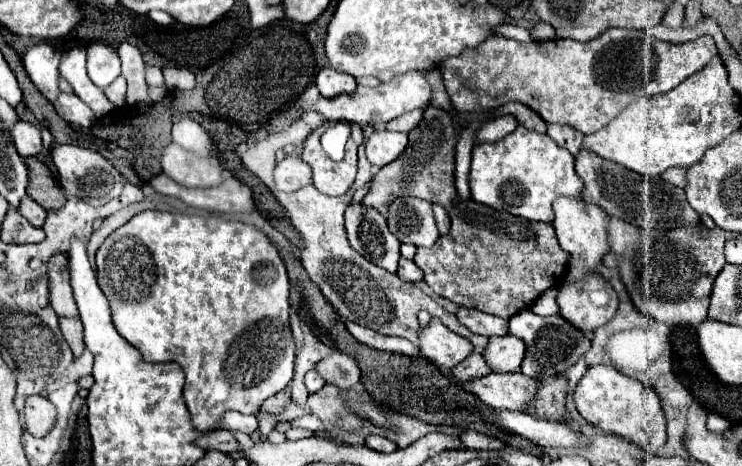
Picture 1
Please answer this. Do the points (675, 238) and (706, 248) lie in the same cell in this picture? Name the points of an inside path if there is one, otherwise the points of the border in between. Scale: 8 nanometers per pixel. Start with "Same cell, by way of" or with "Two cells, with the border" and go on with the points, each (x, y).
Same cell, by way of (691, 239)

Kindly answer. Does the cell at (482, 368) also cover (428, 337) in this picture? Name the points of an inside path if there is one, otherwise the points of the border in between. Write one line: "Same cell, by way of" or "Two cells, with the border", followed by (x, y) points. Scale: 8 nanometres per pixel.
Two cells, with the border (449, 372), (475, 350)

